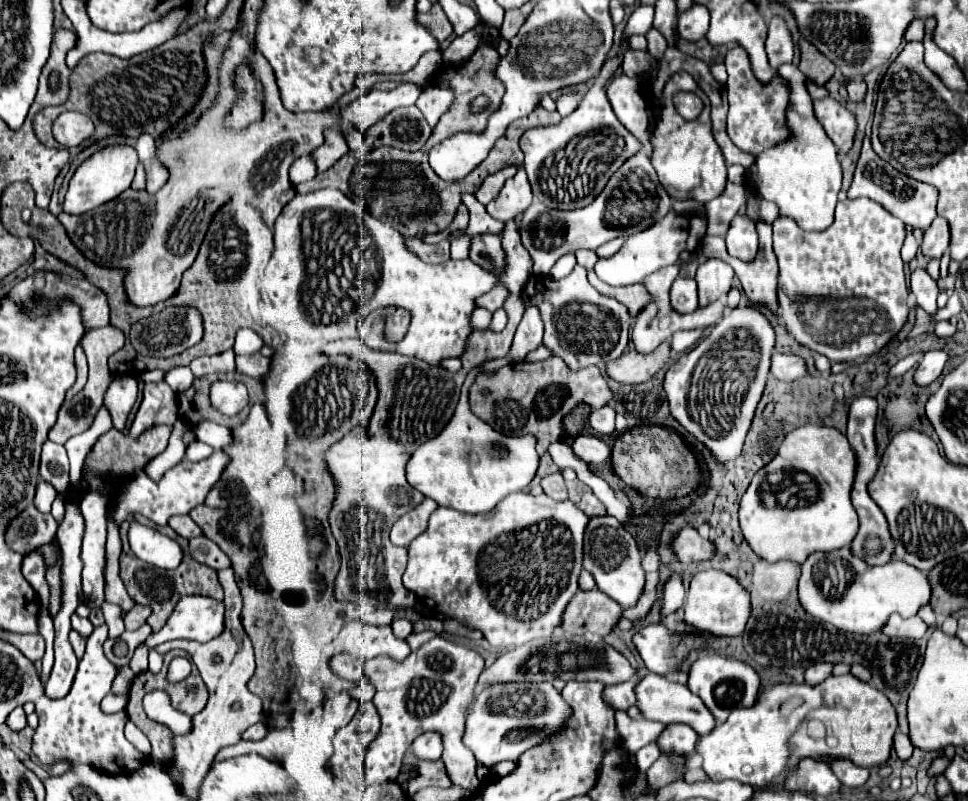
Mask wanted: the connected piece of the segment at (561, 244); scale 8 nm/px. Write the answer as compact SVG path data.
M639 151L611 175L609 183L591 205L577 211L555 211L539 201L533 201L533 205L517 217L517 229L533 259L533 273L549 275L561 255L577 249L597 249L615 237L629 237L661 221L669 211L671 197L659 183L645 151Z

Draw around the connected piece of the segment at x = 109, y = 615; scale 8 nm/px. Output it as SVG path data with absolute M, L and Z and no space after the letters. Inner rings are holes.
M103 603L103 615L105 615L105 623L109 627L109 637L119 637L125 631L125 623L123 623L123 609L121 607L105 607Z

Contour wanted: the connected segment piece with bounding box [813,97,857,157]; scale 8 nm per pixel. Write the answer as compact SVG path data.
M825 97L823 101L813 101L815 117L823 125L829 139L835 143L839 157L847 155L853 147L853 137L857 131L857 117L841 101Z

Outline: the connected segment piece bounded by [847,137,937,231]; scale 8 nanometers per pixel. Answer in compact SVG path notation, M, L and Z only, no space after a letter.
M869 137L863 139L863 149L861 149L861 157L857 161L857 169L855 169L855 177L853 183L847 191L849 199L857 199L857 197L869 197L875 203L879 203L881 207L885 207L891 215L895 215L897 219L901 219L905 225L913 227L913 229L927 229L931 225L931 221L937 217L935 213L935 205L937 205L937 189L933 185L915 181L911 177L905 177L903 173L899 173L897 169L893 169L887 161L883 161L881 157L875 155L875 151L871 149Z

